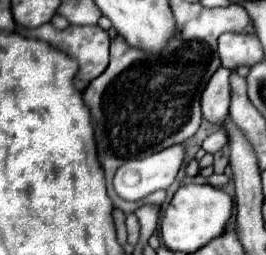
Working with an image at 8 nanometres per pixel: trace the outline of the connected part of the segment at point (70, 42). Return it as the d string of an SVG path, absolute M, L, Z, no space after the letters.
M16 24L16 30L28 38L38 38L62 48L74 56L80 64L78 78L90 82L108 68L108 44L110 36L104 28L96 26L68 26L64 30L44 24L40 28L24 28Z

